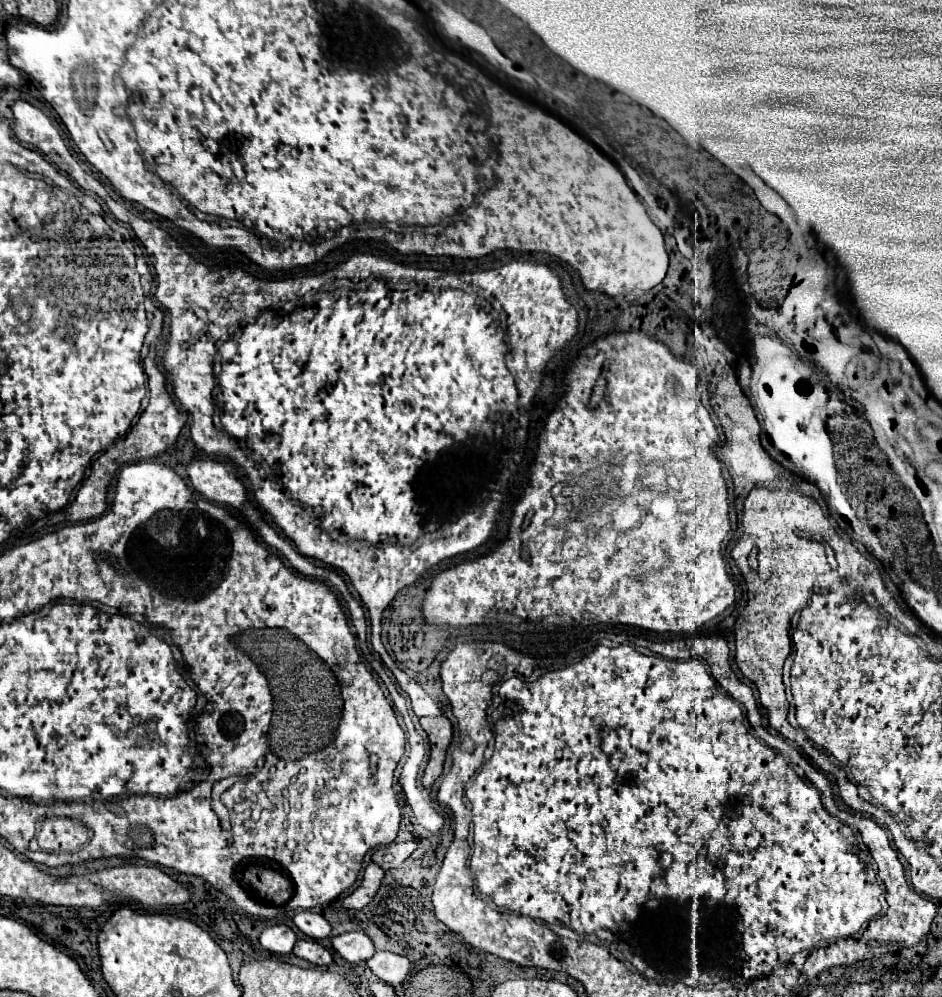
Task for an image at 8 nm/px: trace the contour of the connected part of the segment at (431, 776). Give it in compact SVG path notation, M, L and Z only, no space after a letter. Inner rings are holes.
M444 715L422 717L420 725L422 725L422 729L426 731L426 735L430 739L430 759L428 759L428 765L424 769L424 777L422 777L422 785L426 789L430 789L442 773L446 749L452 741L452 725Z

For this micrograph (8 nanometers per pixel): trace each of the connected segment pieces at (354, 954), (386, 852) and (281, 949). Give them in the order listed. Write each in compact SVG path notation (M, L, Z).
M364 931L336 935L332 937L332 947L344 961L350 961L350 963L360 963L374 955L374 945Z
M414 841L390 843L390 845L384 845L384 847L376 849L374 855L372 855L372 861L376 865L380 865L384 871L388 871L388 869L394 869L394 867L402 865L412 855L414 849L416 849L416 843Z
M286 925L266 927L260 933L260 945L270 953L280 953L280 955L290 953L294 943L296 943L296 933L292 929L288 929Z

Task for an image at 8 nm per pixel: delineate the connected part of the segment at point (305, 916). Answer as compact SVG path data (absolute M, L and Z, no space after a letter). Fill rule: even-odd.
M300 911L294 915L294 925L310 939L322 939L330 935L328 921L314 911Z

